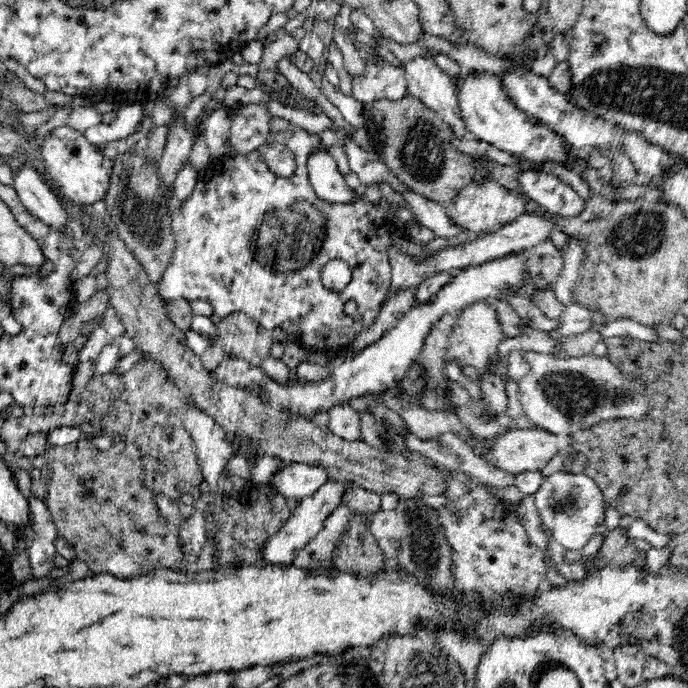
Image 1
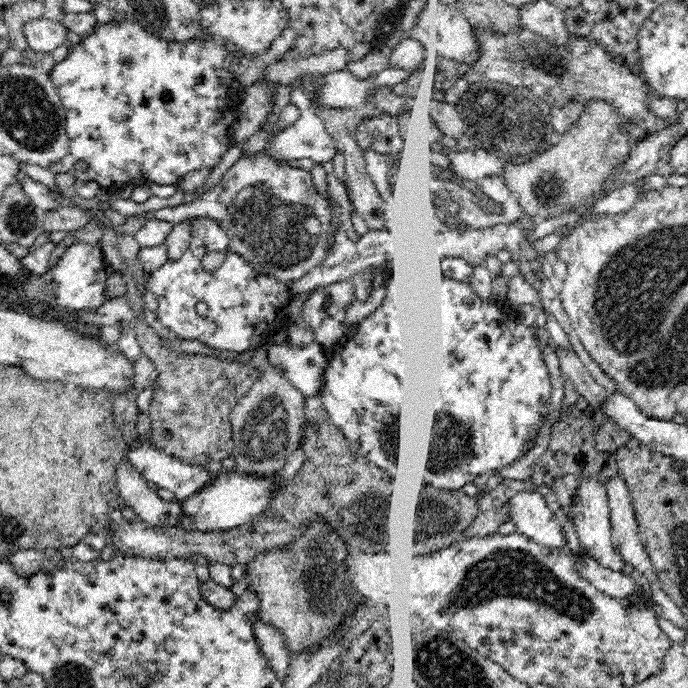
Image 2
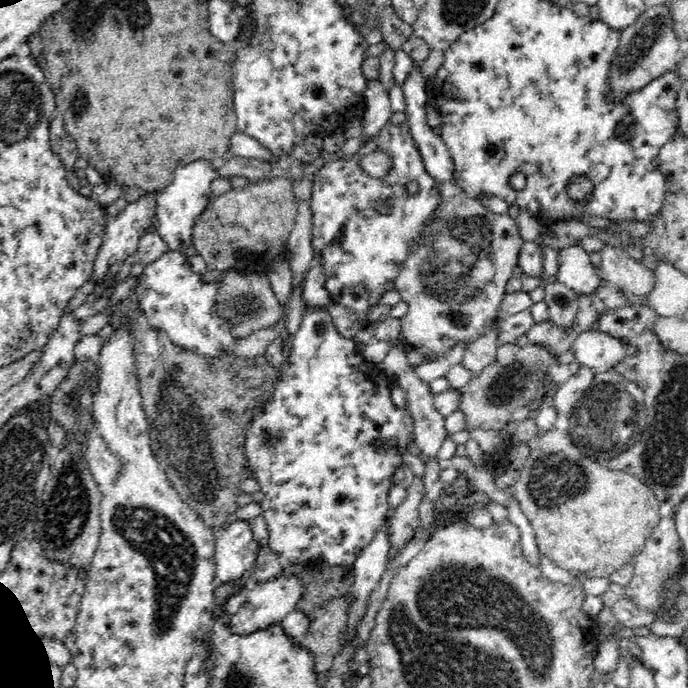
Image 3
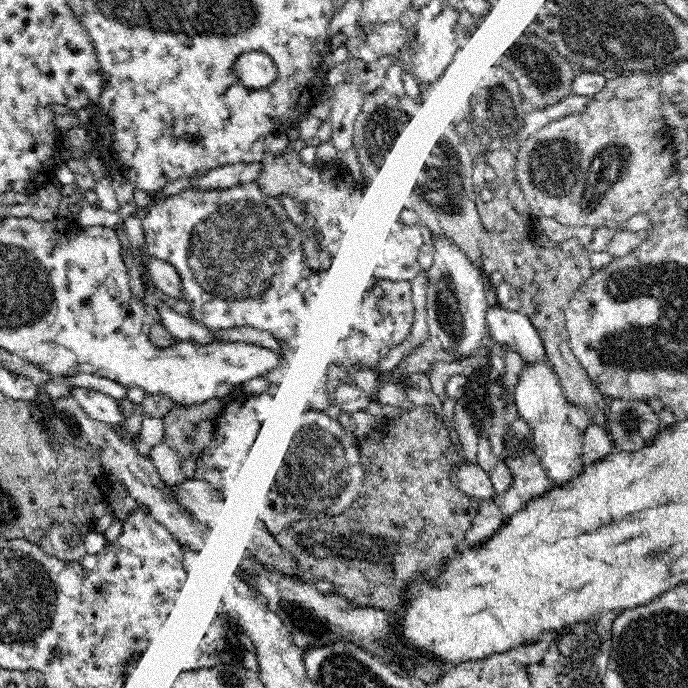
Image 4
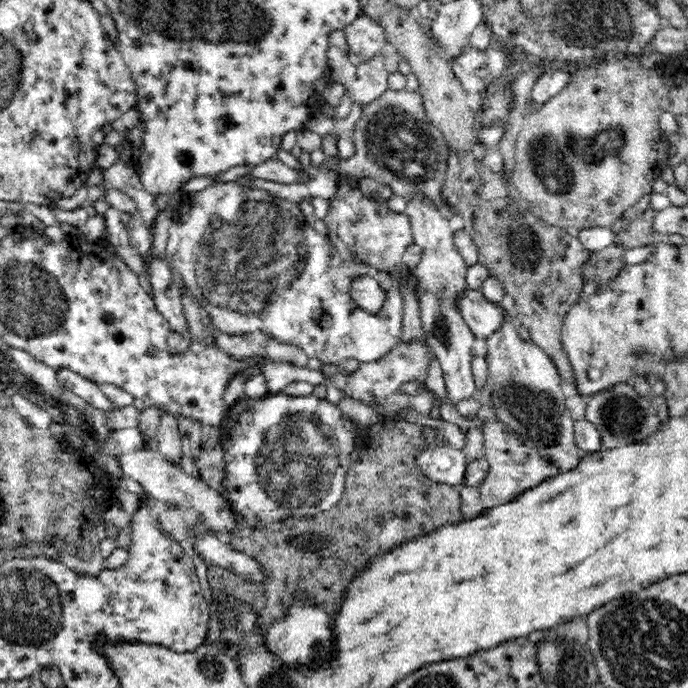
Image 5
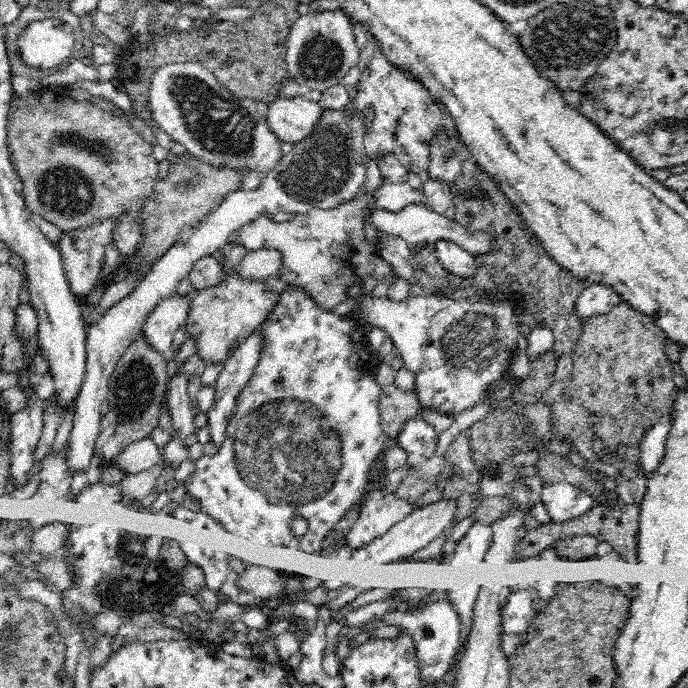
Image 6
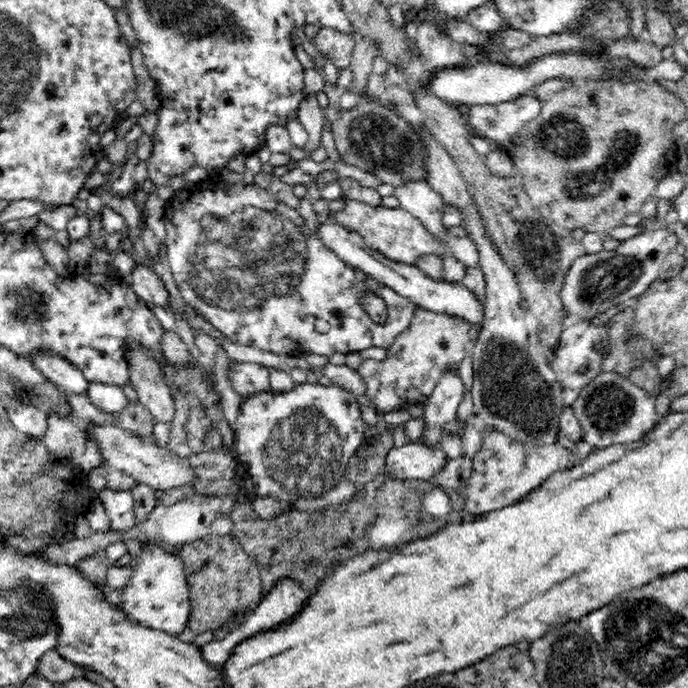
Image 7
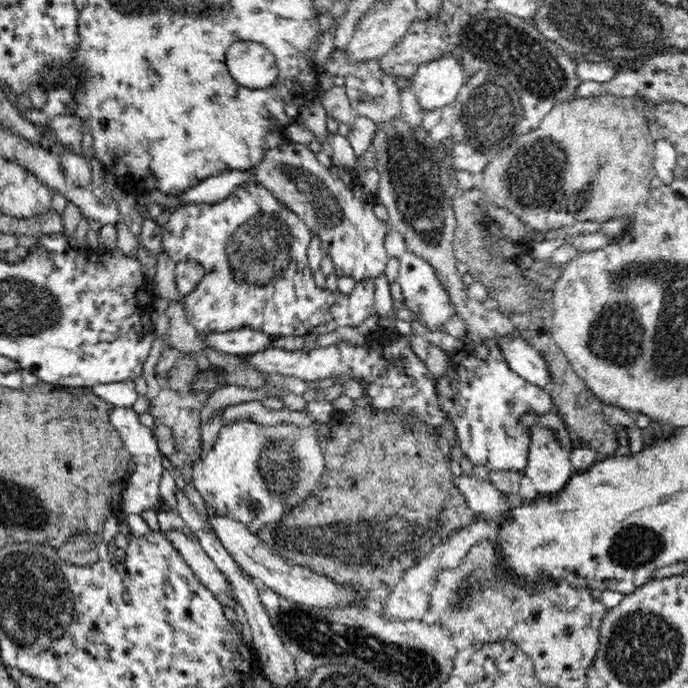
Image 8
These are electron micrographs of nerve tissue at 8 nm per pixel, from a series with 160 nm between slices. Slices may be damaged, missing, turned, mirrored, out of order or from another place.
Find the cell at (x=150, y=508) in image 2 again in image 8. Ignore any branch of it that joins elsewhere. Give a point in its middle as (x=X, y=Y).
(x=199, y=563)

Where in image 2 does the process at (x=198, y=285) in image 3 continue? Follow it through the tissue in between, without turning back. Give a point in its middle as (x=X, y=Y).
(x=232, y=501)

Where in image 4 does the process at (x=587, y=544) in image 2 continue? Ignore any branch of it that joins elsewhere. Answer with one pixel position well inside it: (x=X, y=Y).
(x=540, y=399)

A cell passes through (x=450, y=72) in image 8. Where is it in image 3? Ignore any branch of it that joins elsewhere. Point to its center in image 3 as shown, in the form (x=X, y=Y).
(x=599, y=353)

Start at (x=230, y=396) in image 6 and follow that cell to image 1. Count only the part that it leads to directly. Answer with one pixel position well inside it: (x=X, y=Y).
(x=330, y=185)

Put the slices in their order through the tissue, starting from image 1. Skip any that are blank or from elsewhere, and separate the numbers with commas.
1, 6, 7, 5, 4, 8, 3, 2

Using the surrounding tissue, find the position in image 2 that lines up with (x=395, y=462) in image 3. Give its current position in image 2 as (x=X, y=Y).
(x=490, y=331)

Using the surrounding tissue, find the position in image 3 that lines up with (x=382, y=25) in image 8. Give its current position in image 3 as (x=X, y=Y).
(x=661, y=288)

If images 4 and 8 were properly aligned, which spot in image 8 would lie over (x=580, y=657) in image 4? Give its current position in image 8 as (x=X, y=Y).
(x=558, y=650)

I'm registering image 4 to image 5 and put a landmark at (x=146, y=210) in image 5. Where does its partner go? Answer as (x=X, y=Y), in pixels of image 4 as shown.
(x=130, y=201)

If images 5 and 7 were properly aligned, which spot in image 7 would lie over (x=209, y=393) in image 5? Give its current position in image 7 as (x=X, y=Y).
(x=214, y=388)

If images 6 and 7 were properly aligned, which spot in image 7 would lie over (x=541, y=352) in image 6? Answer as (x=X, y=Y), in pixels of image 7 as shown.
(x=261, y=515)

